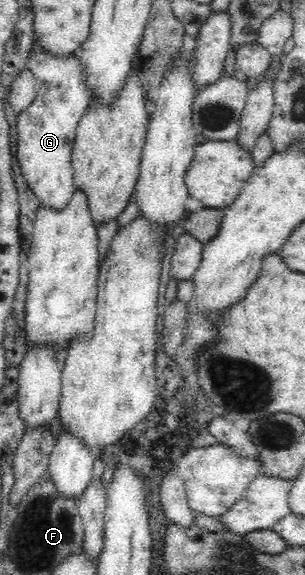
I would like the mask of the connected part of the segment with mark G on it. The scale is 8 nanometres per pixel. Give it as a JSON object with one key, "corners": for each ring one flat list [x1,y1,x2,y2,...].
{"corners":[[34,43,26,67,37,81,37,92,35,100,18,113,16,155,26,180,26,190,33,192,40,204,61,211,69,203,75,188,72,148,77,125,89,102,90,89,85,84,81,59,76,53,57,56]]}

